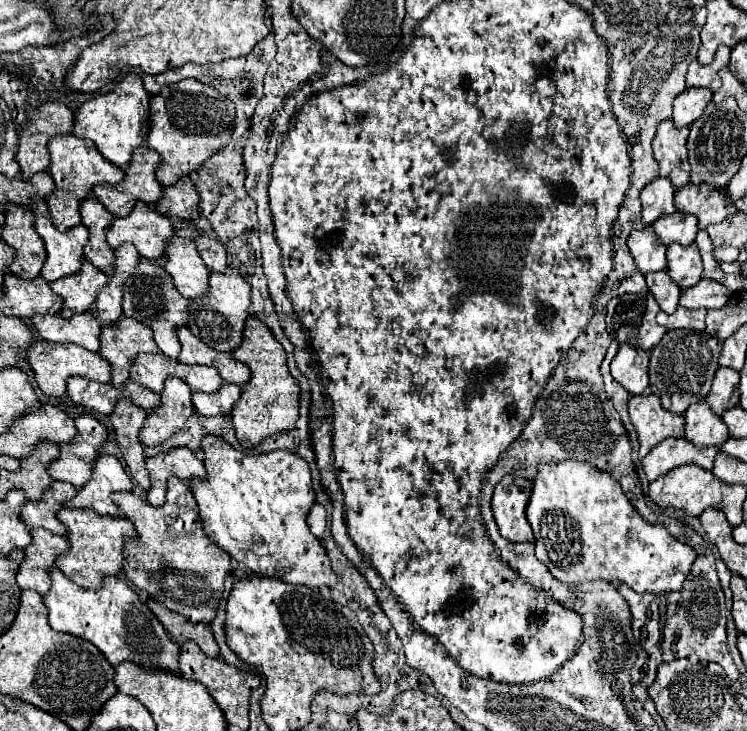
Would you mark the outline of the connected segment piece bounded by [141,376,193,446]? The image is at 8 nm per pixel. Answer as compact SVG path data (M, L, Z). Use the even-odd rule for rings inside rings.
M169 378L161 392L161 408L147 412L145 428L141 428L141 444L157 446L177 432L193 412L191 390L183 380Z

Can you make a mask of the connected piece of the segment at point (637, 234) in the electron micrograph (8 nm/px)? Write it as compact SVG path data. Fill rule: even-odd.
M651 226L633 230L627 238L627 246L635 258L637 268L643 274L667 268L667 258L665 258L667 246L657 240L657 234L653 232Z

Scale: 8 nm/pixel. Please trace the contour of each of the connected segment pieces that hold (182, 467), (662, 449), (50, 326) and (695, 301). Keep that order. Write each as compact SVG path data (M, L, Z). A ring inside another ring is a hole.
M173 448L173 452L149 456L145 458L145 466L149 470L149 480L151 480L147 500L153 506L161 506L165 502L167 478L177 476L181 480L189 480L193 476L197 478L205 476L203 462L189 448Z
M677 438L677 440L663 440L661 444L657 444L641 460L641 464L649 482L653 482L659 476L667 474L669 470L683 464L699 464L705 470L711 470L715 456L717 456L717 448L707 448L705 452L701 452L695 444L689 444L689 440Z
M83 312L75 314L73 318L65 320L59 314L45 314L45 316L33 316L31 318L33 328L43 340L49 342L73 342L79 344L91 352L99 350L99 334L101 334L101 324L93 314Z
M703 278L699 280L699 284L681 292L679 304L689 310L697 310L697 308L711 310L711 308L723 308L729 296L731 296L731 290L727 286L723 286L717 280Z

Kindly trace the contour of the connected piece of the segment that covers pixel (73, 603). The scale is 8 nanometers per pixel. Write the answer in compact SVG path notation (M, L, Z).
M51 568L51 590L43 594L47 618L53 630L81 636L95 644L105 658L117 666L121 660L131 660L141 666L159 666L179 670L179 646L169 638L159 620L139 600L137 592L121 578L109 576L97 590L73 584L59 568Z

